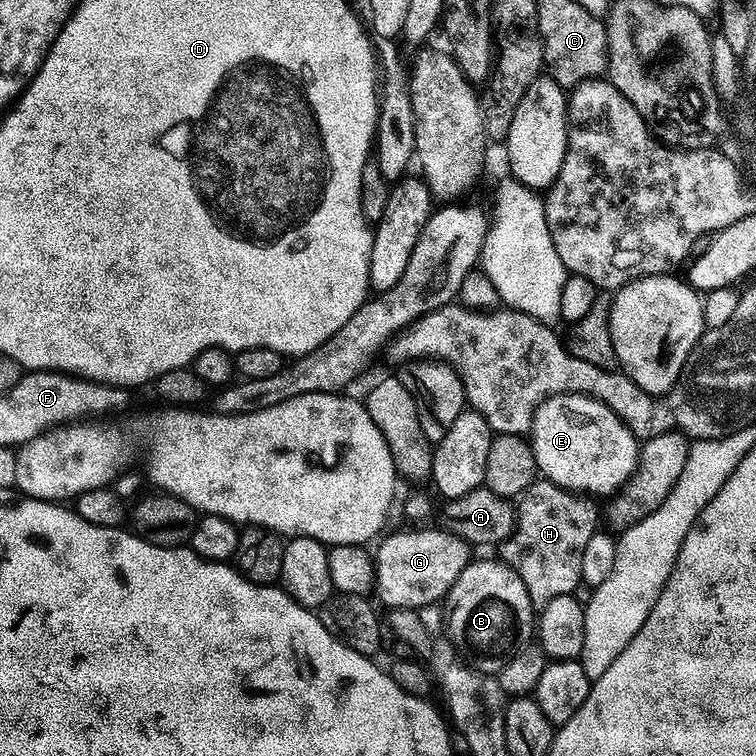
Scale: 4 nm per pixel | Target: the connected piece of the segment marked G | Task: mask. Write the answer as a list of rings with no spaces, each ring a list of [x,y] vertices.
[[[440,526],[424,528],[421,532],[396,532],[393,536],[387,536],[374,549],[374,592],[380,595],[381,602],[388,608],[419,610],[428,604],[443,601],[458,574],[462,574],[470,562],[470,545],[461,536],[455,536]]]

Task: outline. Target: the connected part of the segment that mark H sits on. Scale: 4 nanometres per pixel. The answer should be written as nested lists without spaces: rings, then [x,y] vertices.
[[[543,478],[537,479],[535,484],[524,491],[519,497],[516,508],[516,528],[509,534],[508,539],[499,545],[498,556],[504,563],[512,567],[522,578],[522,586],[530,594],[533,605],[542,606],[559,596],[570,596],[575,593],[576,588],[582,583],[582,549],[586,542],[598,530],[598,508],[596,512],[595,499],[581,494],[579,491],[569,491],[566,488],[559,488],[556,484]]]

